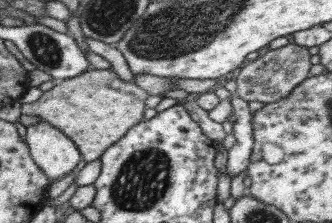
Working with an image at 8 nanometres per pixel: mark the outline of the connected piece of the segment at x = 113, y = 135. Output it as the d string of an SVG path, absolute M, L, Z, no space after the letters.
M89 67L76 77L61 80L34 103L20 105L20 114L36 116L62 132L77 147L82 160L97 160L109 145L120 140L124 133L143 121L146 91L134 82L122 81L112 69Z

